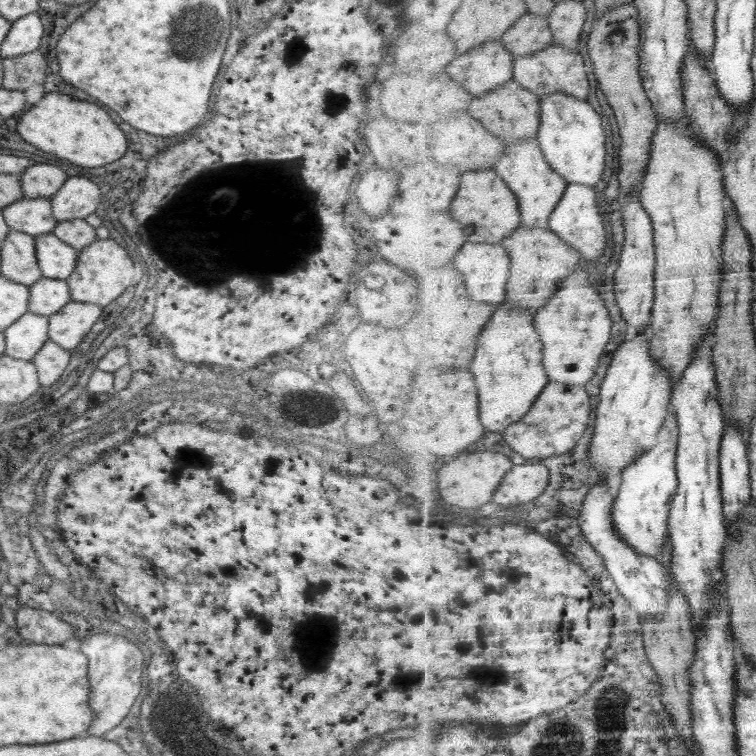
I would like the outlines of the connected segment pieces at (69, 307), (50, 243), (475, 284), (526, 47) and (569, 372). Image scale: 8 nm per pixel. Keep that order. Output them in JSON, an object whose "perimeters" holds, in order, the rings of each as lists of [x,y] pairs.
{"perimeters":[[[[70,301],[49,316],[48,338],[70,351],[82,343],[102,314],[101,306]]],[[[52,233],[33,236],[42,277],[66,280],[76,268],[79,250]]],[[[468,242],[457,256],[456,266],[464,274],[466,286],[470,288],[474,298],[480,298],[482,302],[490,302],[490,304],[506,302],[509,292],[508,284],[512,277],[513,260],[510,252],[502,243],[474,244],[474,242]]],[[[526,13],[510,32],[506,32],[504,42],[517,57],[545,51],[555,40],[549,17]]],[[[576,272],[561,284],[561,290],[536,315],[538,333],[545,344],[545,365],[555,383],[586,387],[601,367],[601,358],[612,340],[612,315],[599,290],[588,286],[588,272]]]]}

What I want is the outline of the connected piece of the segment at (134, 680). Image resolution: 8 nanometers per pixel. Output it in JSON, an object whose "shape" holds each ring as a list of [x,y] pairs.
{"shape":[[[94,634],[94,636],[84,639],[77,647],[89,660],[87,670],[91,688],[89,707],[93,712],[93,719],[87,731],[76,737],[102,737],[124,720],[124,716],[132,708],[138,692],[142,690],[140,678],[144,672],[144,654],[126,638],[114,636],[114,634]]]}

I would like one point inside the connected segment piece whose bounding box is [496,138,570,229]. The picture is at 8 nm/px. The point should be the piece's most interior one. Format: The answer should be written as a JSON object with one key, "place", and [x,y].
{"place":[540,188]}

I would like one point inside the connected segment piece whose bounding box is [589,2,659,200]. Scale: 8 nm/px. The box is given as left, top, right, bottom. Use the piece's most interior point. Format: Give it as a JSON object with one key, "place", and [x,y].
{"place":[615,42]}

